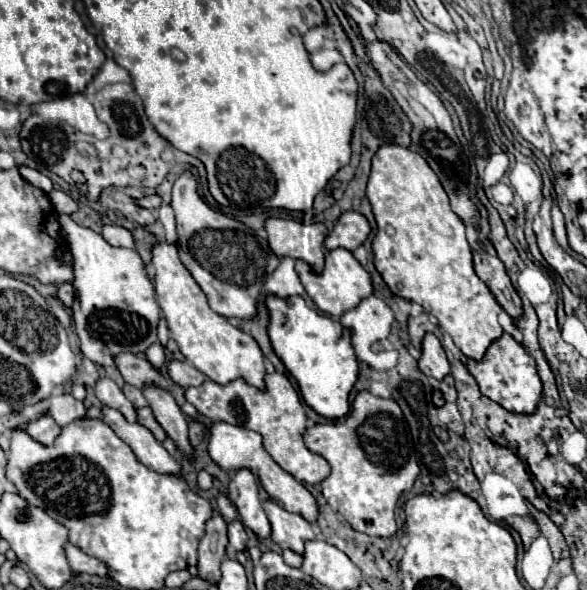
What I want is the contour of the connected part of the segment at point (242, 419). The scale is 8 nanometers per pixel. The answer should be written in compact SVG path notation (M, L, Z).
M281 372L265 374L265 390L259 390L255 386L247 386L243 378L237 378L229 384L217 384L213 380L205 380L201 386L189 386L185 390L187 402L191 402L199 414L213 422L229 422L235 426L243 426L249 430L255 430L263 436L265 450L271 454L271 458L289 474L293 474L303 484L317 484L323 478L329 476L331 466L329 462L311 452L303 442L303 432L307 426L305 408L299 400L297 390L289 382L289 378Z

